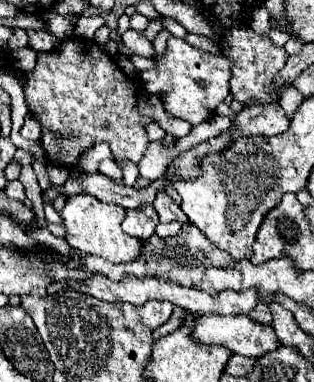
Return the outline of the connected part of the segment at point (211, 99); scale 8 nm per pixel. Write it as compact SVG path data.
M169 36L167 50L161 58L157 58L157 68L141 72L141 80L147 92L163 98L163 106L167 114L175 118L187 120L191 126L209 120L215 114L217 104L225 100L229 94L229 78L231 78L231 60L223 54L203 52L199 48L189 46L185 40Z

